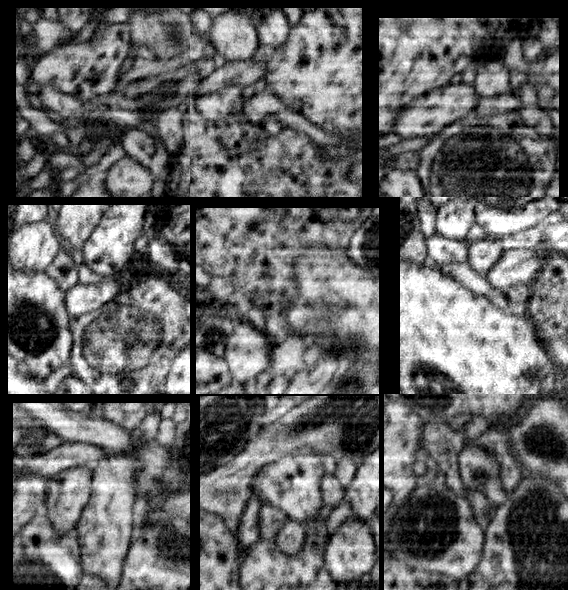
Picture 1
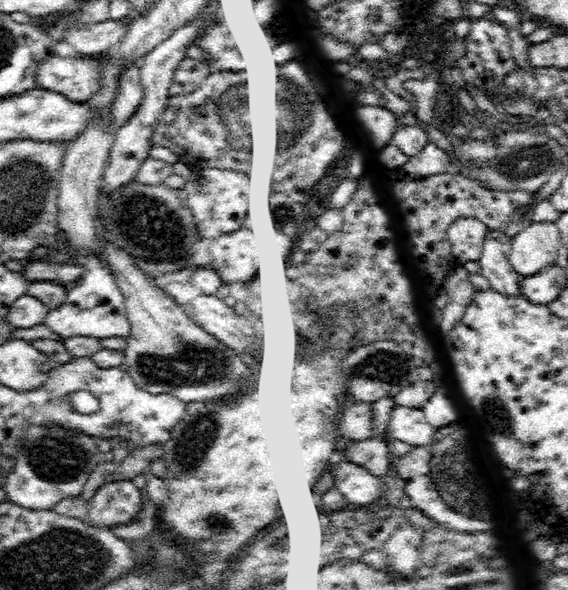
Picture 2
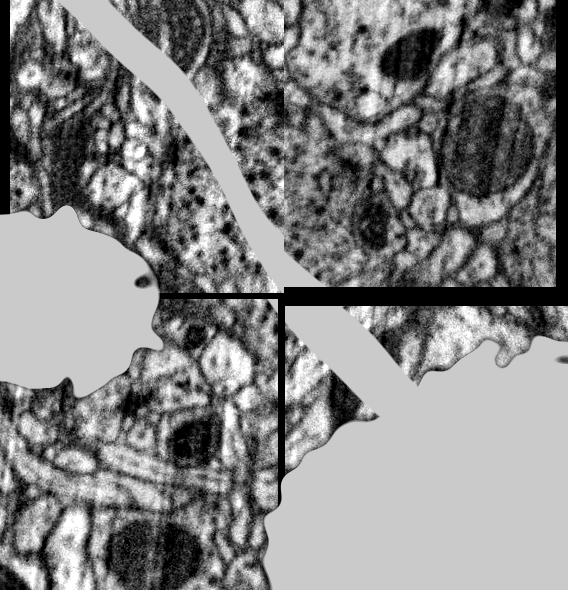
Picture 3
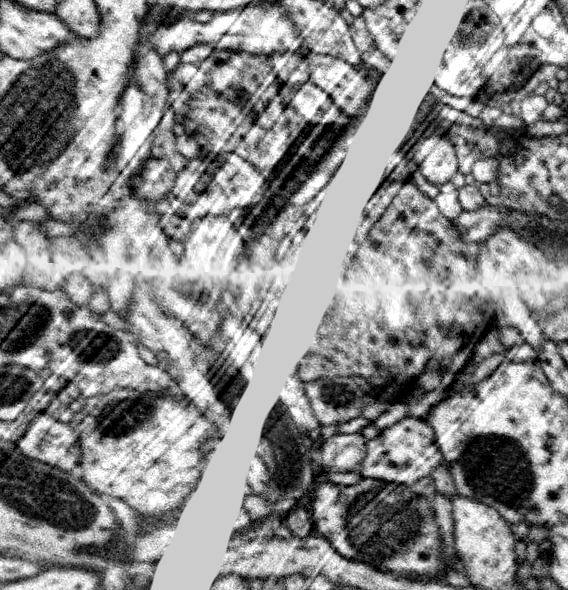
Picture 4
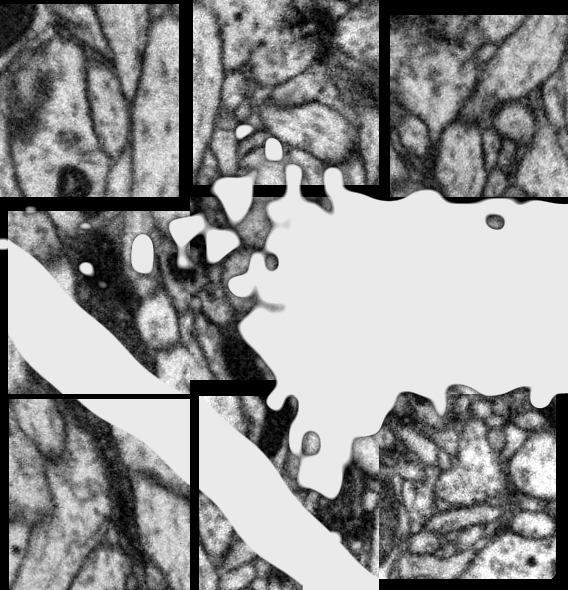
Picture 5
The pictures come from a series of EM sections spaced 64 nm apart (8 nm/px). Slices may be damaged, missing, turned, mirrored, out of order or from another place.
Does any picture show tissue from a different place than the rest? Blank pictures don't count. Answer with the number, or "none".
5

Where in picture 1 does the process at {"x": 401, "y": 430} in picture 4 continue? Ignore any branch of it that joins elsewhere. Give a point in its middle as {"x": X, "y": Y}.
{"x": 403, "y": 189}

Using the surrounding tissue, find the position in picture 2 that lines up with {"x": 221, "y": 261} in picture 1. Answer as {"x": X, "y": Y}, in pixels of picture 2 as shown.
{"x": 365, "y": 209}

